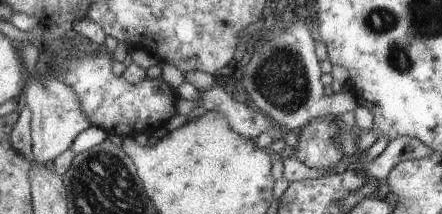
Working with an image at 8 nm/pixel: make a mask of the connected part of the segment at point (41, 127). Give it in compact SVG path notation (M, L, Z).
M29 75L19 100L21 105L27 105L31 109L33 163L39 166L49 167L48 161L54 161L55 157L70 148L76 136L93 124L81 108L74 88L52 75L50 77Z

